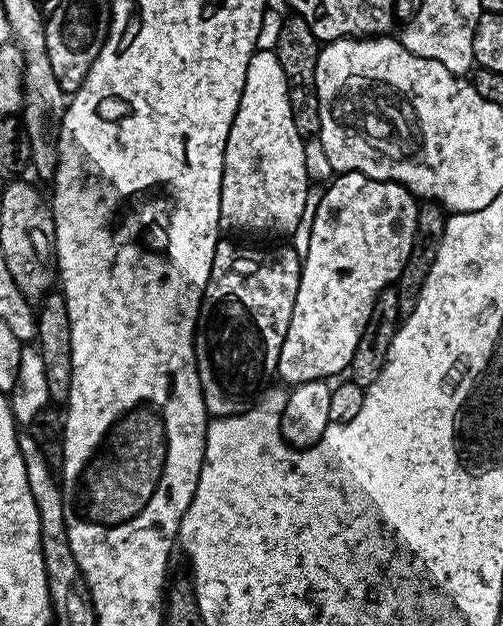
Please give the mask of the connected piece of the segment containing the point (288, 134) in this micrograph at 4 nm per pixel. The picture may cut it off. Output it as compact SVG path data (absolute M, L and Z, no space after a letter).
M256 50L245 72L245 88L241 92L241 104L237 104L237 116L233 116L233 128L229 128L229 140L225 144L223 179L221 180L221 216L219 225L227 230L268 230L271 234L291 234L299 226L303 213L308 213L307 186L309 179L305 168L305 139L293 124L293 108L289 104L289 88L285 80L285 68L274 50Z

